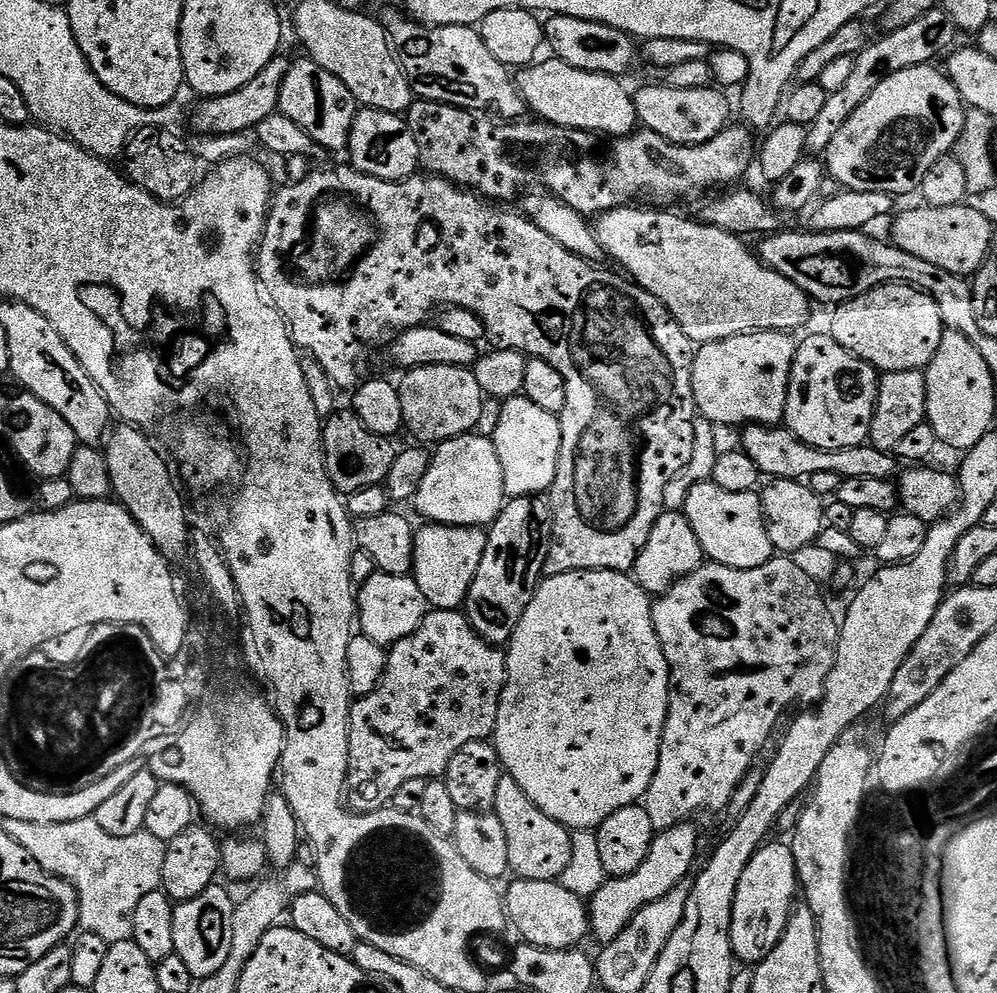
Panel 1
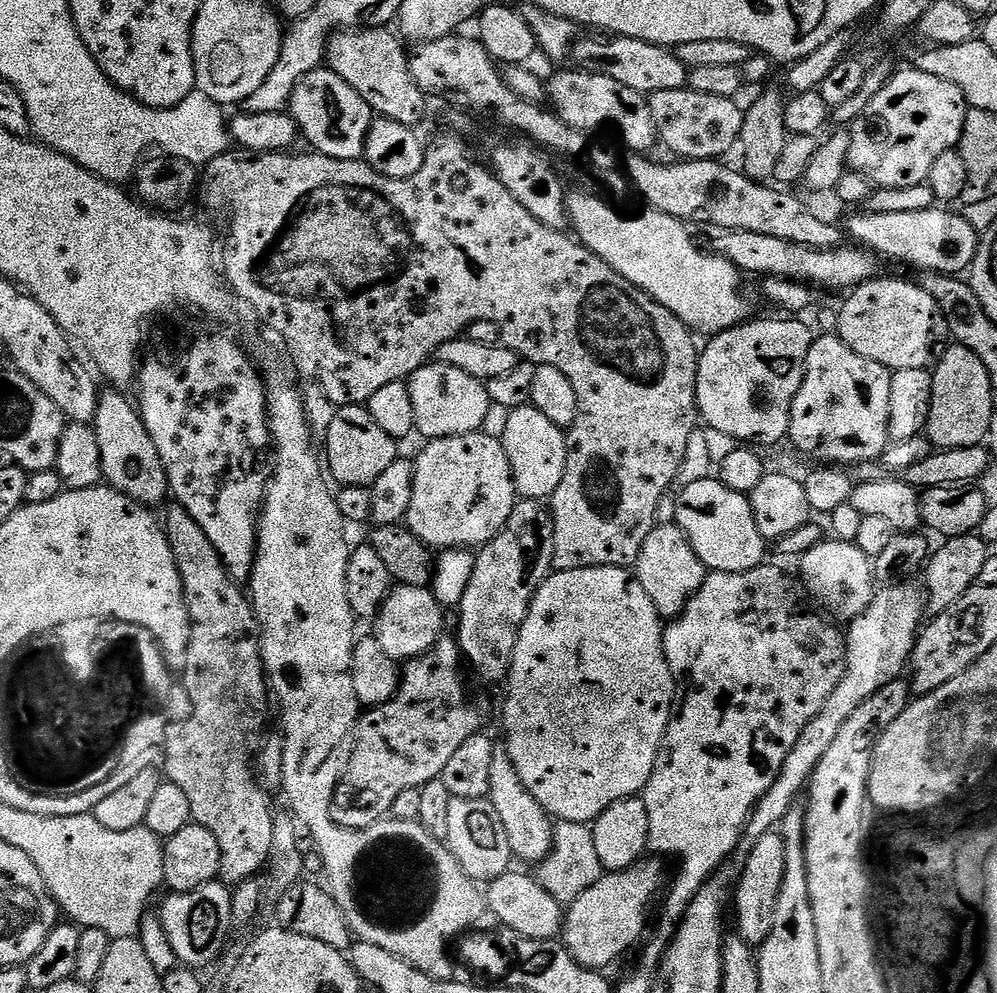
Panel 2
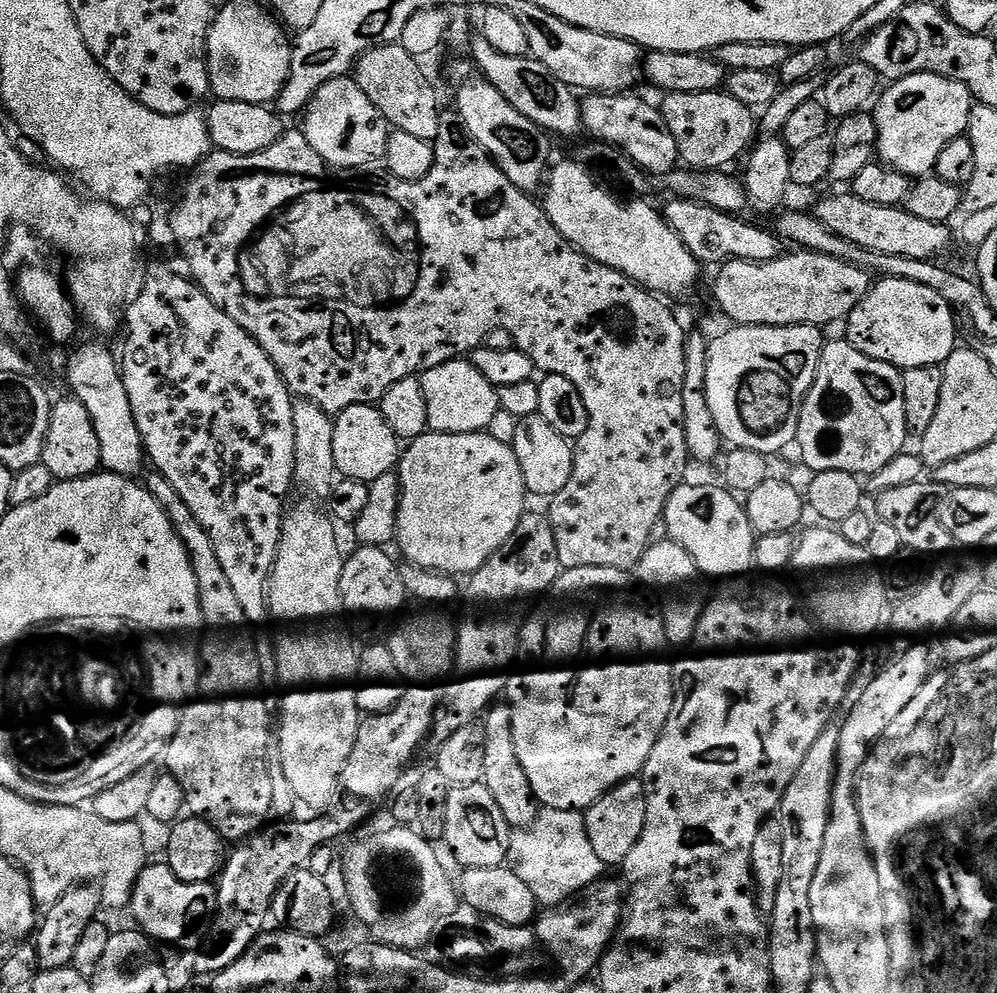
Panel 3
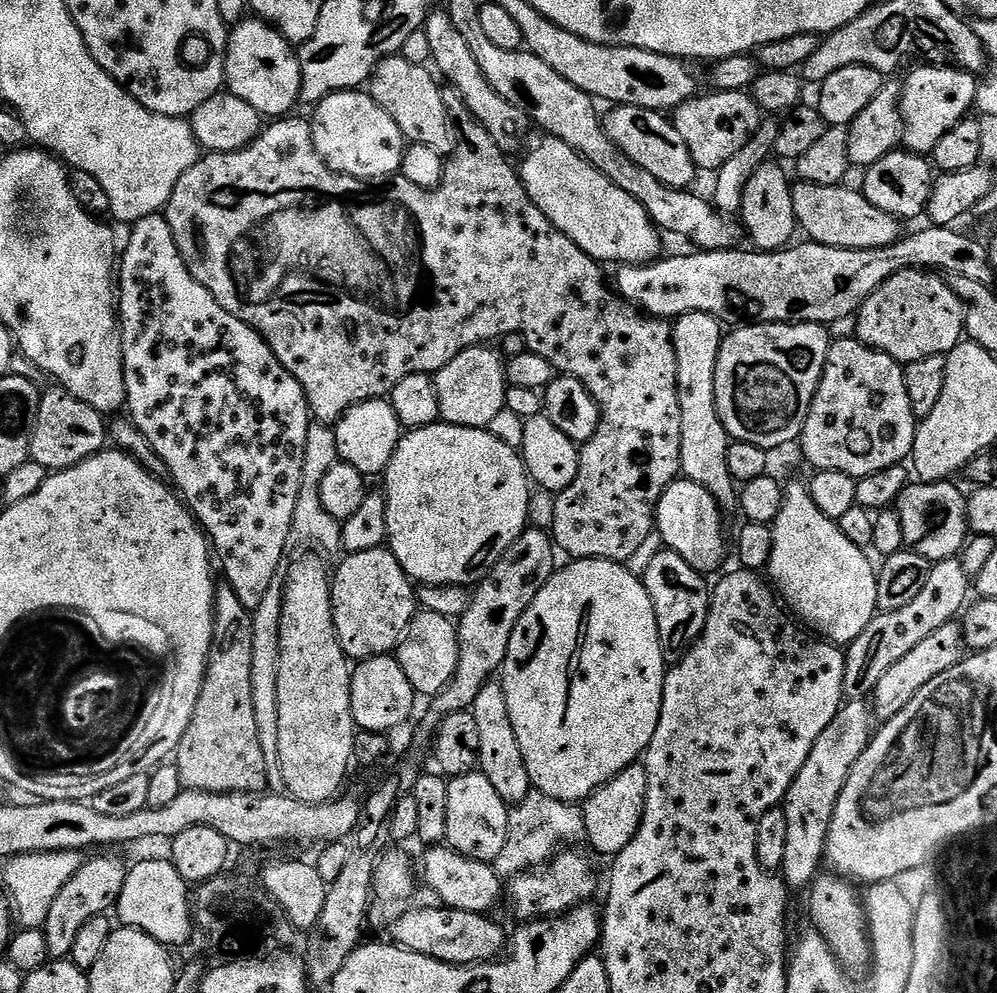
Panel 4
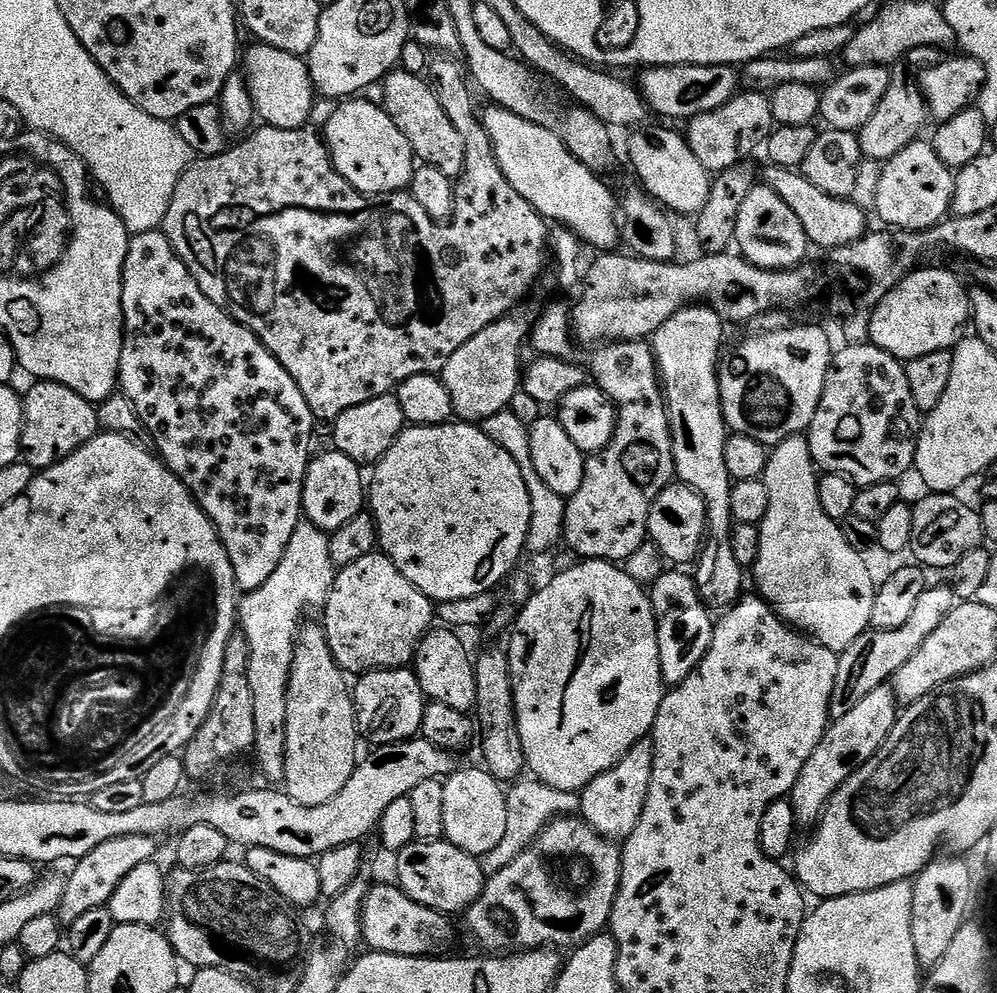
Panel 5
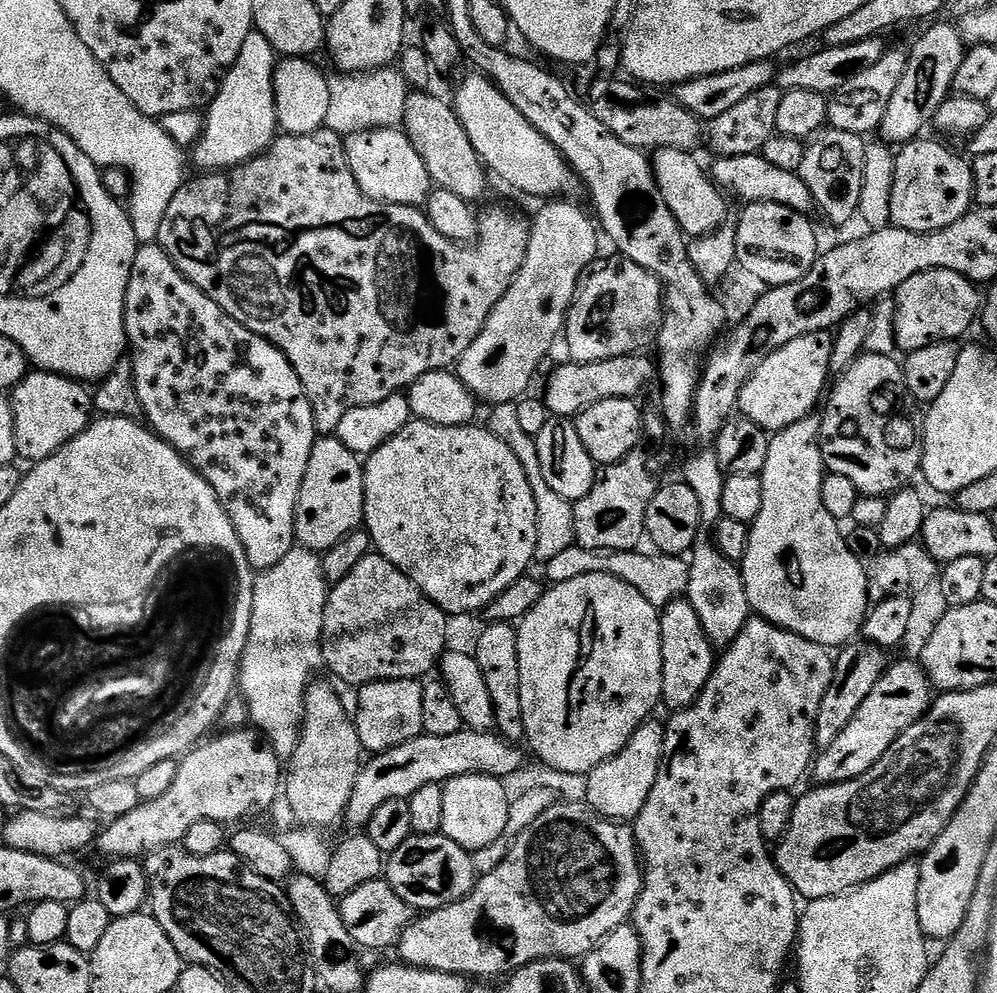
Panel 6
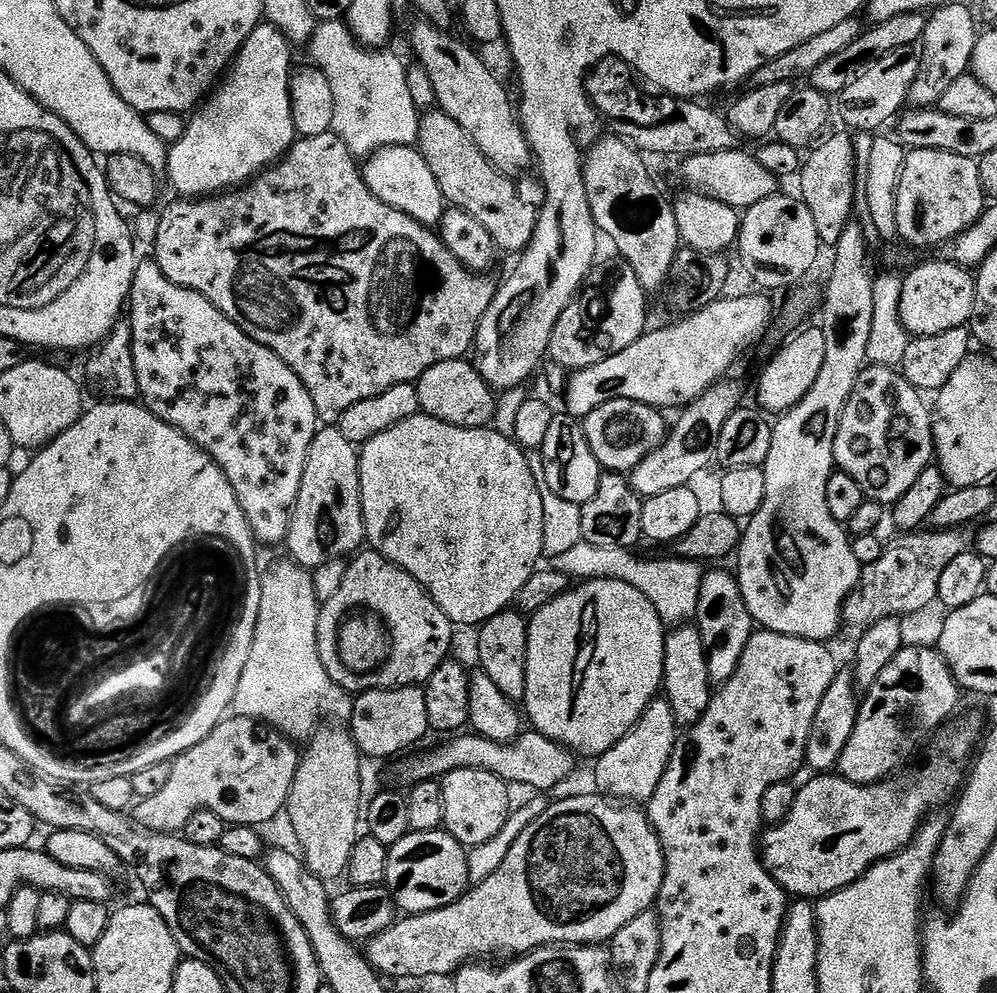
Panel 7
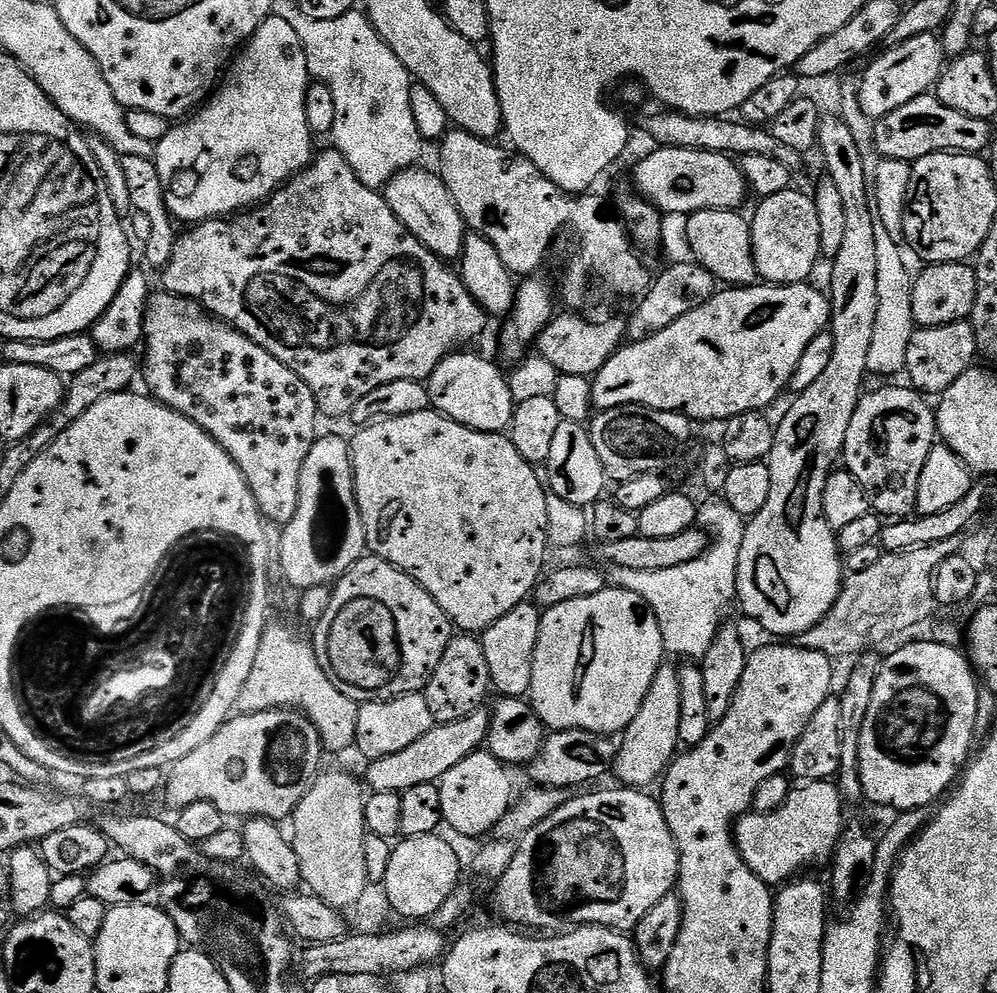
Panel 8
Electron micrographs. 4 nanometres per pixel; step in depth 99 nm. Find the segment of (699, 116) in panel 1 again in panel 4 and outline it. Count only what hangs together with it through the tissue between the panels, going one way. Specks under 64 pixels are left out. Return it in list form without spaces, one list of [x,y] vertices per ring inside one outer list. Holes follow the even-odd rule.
[[[712,90],[709,93],[709,96],[696,95],[692,100],[675,108],[670,116],[672,125],[682,137],[682,142],[686,142],[686,150],[690,150],[690,158],[700,170],[717,170],[724,167],[726,162],[750,141],[762,121],[760,107],[748,92]]]

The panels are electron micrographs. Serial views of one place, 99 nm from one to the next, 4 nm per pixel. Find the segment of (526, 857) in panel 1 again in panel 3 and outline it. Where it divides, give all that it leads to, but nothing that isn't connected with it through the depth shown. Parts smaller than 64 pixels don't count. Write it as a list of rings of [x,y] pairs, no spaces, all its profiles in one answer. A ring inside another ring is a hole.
[[[500,702],[488,709],[483,717],[486,742],[486,774],[484,785],[494,794],[494,802],[498,802],[498,810],[502,810],[502,818],[513,828],[531,828],[538,813],[538,801],[530,786],[530,778],[526,778],[526,770],[522,770],[522,762],[518,762],[518,750],[514,750],[512,737],[512,709],[507,703]]]

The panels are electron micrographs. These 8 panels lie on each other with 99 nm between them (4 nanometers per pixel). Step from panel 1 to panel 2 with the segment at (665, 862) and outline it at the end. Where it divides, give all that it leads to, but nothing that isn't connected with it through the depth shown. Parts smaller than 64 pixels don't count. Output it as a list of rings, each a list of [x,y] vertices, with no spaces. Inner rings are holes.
[[[641,858],[626,870],[605,872],[602,878],[598,878],[598,882],[594,882],[594,886],[590,886],[590,890],[586,890],[586,894],[578,894],[578,898],[567,909],[562,940],[571,947],[572,957],[584,968],[608,970],[604,968],[610,967],[636,943],[641,943],[640,935],[644,932],[648,911],[651,910],[656,895],[658,900],[666,888],[665,861],[660,858],[648,859]]]

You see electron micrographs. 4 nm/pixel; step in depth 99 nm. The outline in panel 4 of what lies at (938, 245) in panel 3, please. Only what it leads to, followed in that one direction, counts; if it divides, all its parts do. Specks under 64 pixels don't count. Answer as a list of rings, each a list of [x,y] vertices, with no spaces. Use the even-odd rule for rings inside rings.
[[[796,182],[792,184],[792,201],[794,202],[794,214],[801,233],[805,232],[807,239],[814,244],[825,244],[835,248],[885,248],[901,239],[901,221],[895,216],[886,214],[886,210],[878,210],[870,206],[870,202],[864,197],[863,192],[846,190],[839,184],[834,186],[818,186],[817,184],[805,184]]]

